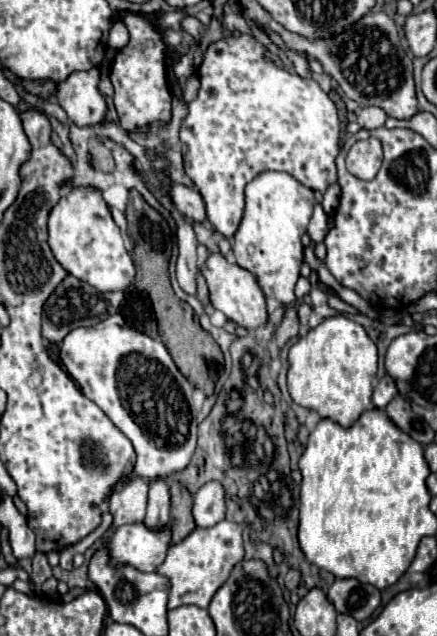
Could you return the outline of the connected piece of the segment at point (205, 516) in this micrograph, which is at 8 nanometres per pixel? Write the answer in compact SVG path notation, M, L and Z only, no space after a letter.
M218 481L206 483L196 495L194 495L194 507L192 517L198 527L212 527L218 521L222 521L226 515L224 505L224 489L218 485Z

